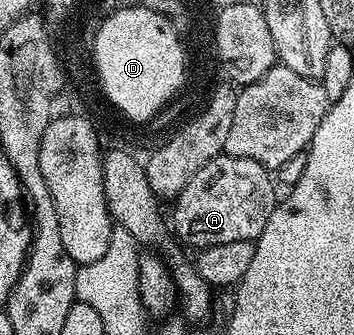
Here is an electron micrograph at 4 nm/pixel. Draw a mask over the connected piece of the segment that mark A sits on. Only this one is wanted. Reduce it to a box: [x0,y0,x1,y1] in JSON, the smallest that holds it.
[172,153,278,247]

